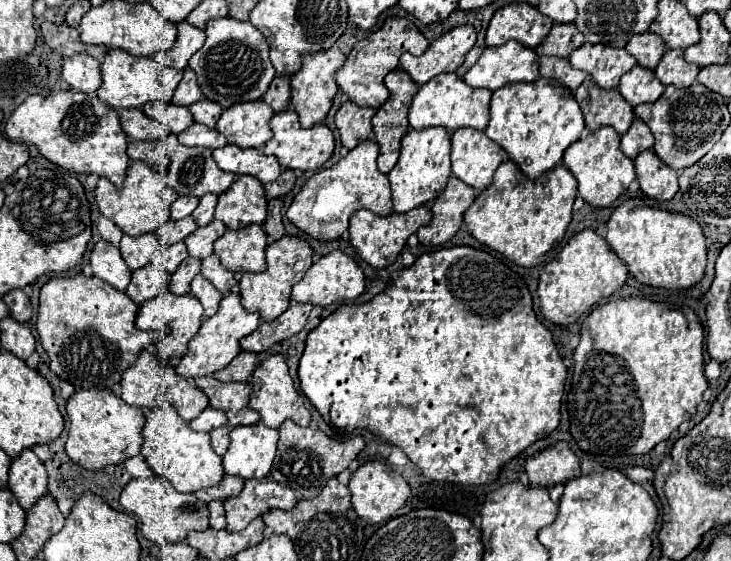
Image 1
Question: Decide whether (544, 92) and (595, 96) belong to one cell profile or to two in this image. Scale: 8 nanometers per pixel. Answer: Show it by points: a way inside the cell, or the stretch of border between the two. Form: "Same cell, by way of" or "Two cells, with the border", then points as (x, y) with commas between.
Two cells, with the border (574, 92), (575, 99), (577, 100), (577, 103), (579, 104), (579, 107), (581, 108), (581, 111), (583, 112), (585, 118), (586, 131)

